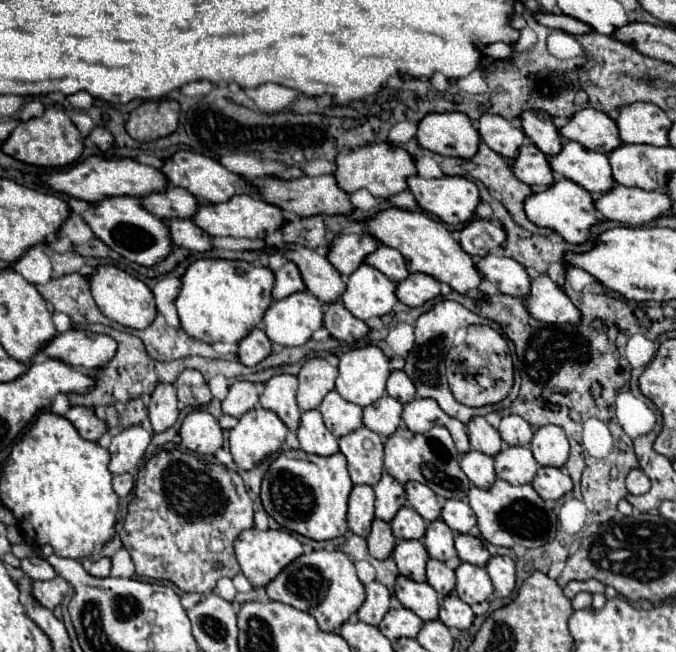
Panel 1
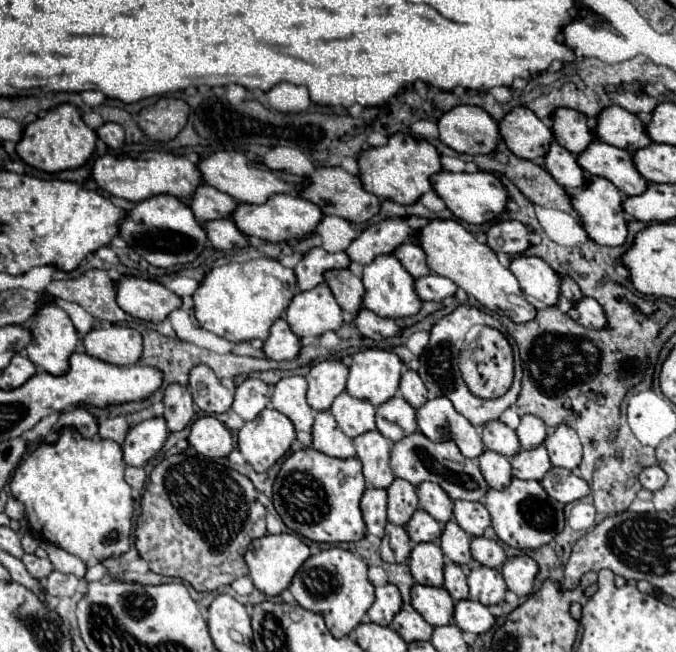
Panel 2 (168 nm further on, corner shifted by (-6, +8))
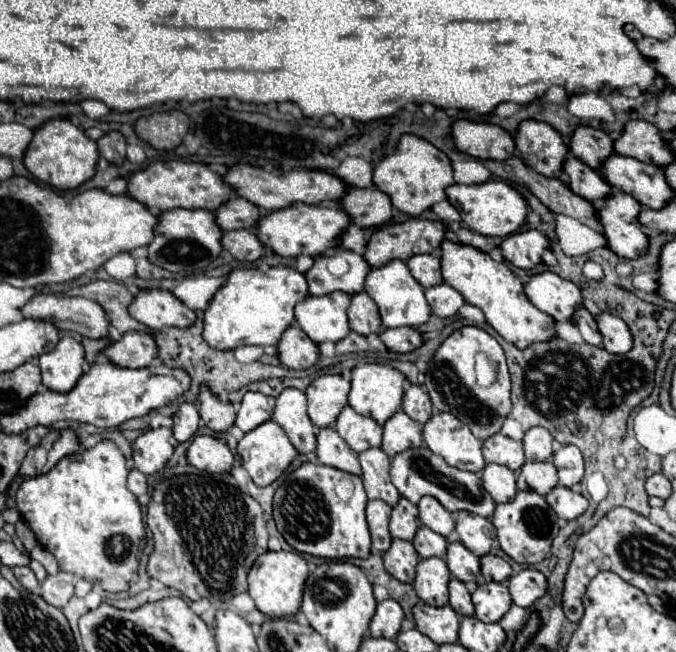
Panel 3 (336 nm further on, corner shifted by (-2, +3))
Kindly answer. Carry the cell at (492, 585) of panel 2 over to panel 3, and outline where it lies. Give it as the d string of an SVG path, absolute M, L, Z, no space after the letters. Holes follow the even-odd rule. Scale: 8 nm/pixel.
M488 581L484 585L478 585L476 591L472 593L472 603L476 609L474 615L480 621L490 621L490 623L498 621L512 605L506 581L502 583Z

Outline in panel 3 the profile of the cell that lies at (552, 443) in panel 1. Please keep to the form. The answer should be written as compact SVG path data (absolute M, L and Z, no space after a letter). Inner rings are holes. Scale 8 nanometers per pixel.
M562 445L558 451L554 451L552 463L558 469L560 485L572 487L572 485L580 483L580 479L584 475L584 461L582 461L582 453L576 445Z

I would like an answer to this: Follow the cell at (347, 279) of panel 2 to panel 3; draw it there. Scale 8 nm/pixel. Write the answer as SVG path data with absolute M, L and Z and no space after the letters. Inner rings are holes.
M366 291L352 295L350 307L348 307L348 321L350 321L350 329L360 335L382 331L382 323L378 317L378 305L374 305L374 301L370 299Z

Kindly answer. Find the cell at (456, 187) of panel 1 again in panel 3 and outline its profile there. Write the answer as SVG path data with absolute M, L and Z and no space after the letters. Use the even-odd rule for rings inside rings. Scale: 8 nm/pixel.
M492 179L492 181L476 183L476 185L454 183L454 185L446 187L446 197L460 213L462 223L466 223L466 227L472 229L474 233L482 233L482 235L508 237L508 235L516 233L524 225L526 211L528 211L522 195L512 185L508 185L506 181L500 181L500 179Z

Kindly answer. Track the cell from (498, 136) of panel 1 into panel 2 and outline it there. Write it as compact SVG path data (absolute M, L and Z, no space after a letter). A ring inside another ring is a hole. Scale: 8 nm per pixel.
M526 106L514 108L500 122L500 134L506 146L524 160L542 160L554 140L552 130Z

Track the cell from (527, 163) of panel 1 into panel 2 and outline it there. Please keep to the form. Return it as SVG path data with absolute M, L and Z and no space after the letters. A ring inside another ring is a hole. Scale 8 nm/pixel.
M554 142L544 158L544 168L556 178L564 188L584 188L588 182L588 174L576 162L576 156Z

